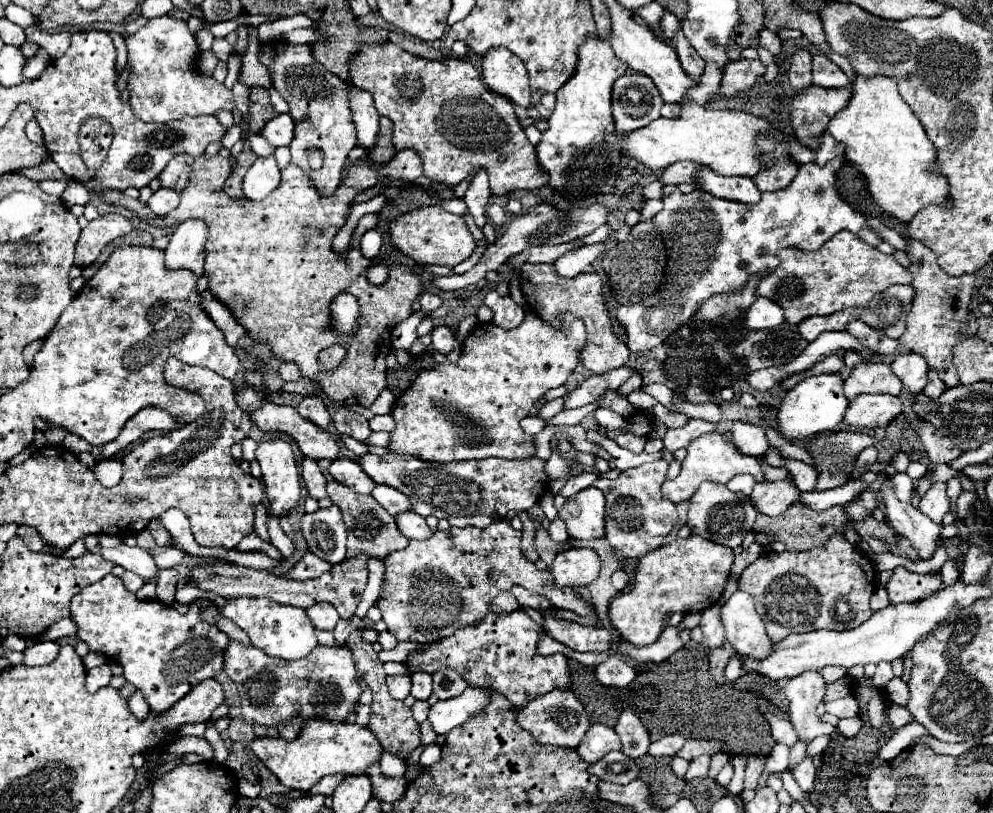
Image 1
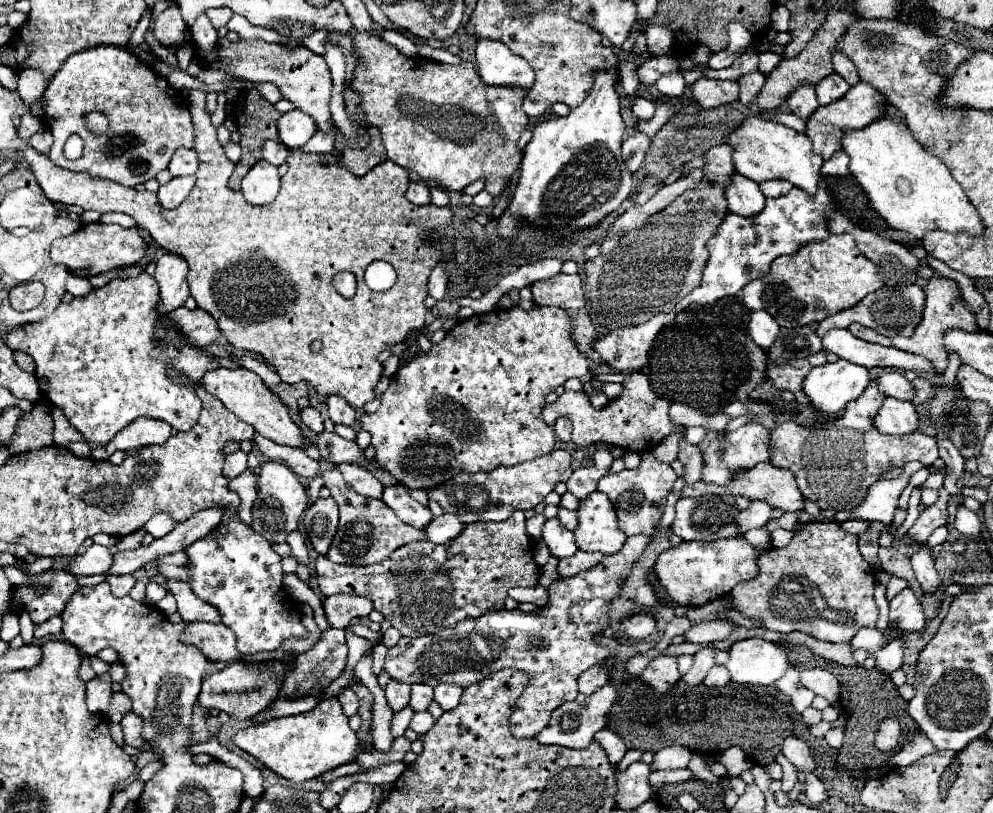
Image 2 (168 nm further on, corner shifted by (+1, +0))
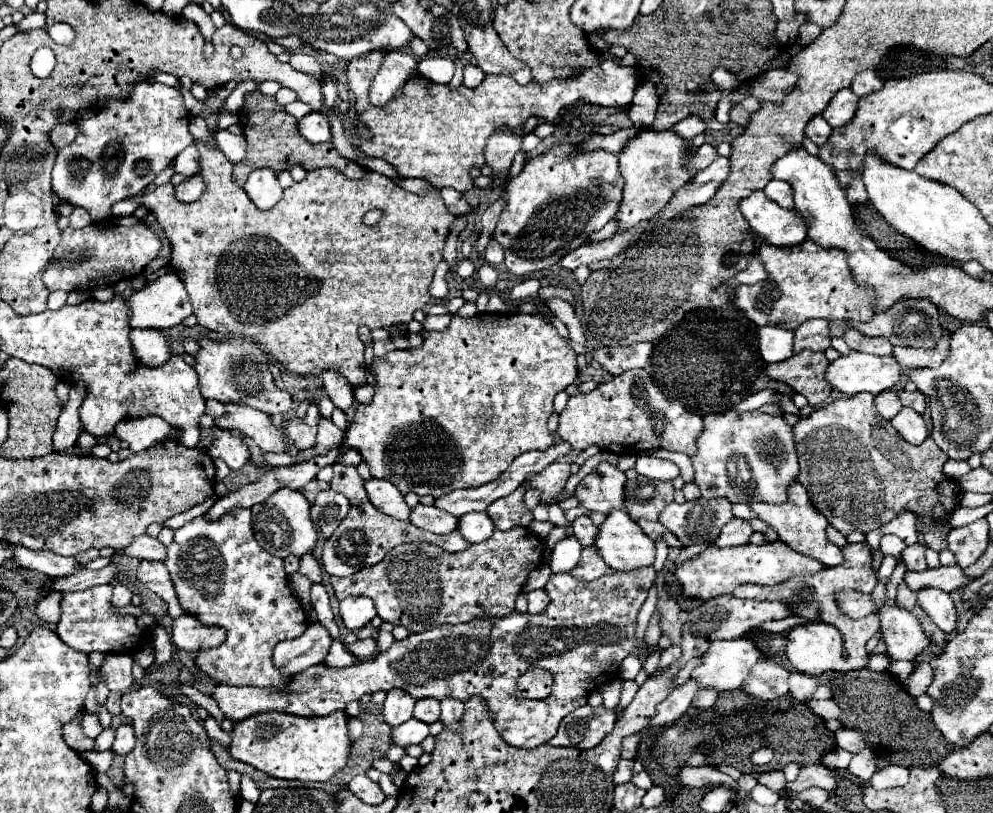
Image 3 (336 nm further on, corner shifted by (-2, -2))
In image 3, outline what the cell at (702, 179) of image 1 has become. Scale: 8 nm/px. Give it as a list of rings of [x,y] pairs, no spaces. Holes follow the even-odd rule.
[[[756,191],[740,201],[740,213],[750,227],[772,245],[786,247],[806,239],[806,229],[800,219],[792,211],[776,205],[762,191]]]

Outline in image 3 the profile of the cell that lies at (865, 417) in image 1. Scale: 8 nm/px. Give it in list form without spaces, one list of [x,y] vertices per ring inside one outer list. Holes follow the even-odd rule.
[[[902,407],[902,411],[890,423],[912,445],[920,445],[928,437],[926,423],[924,423],[922,415],[918,415],[914,409]]]

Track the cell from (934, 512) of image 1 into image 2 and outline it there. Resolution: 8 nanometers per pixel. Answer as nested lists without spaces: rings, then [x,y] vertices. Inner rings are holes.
[[[945,489],[939,491],[939,501],[931,507],[927,507],[919,519],[915,521],[915,525],[909,529],[909,541],[911,543],[927,543],[927,537],[941,525],[947,525],[947,501],[949,501],[949,493]]]

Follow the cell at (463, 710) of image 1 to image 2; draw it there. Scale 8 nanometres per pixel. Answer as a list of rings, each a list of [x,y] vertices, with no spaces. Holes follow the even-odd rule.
[[[425,711],[425,713],[415,713],[413,719],[411,719],[411,723],[409,723],[409,727],[411,727],[415,733],[425,735],[425,733],[435,725],[435,721],[437,721],[437,719],[435,719],[429,711]]]

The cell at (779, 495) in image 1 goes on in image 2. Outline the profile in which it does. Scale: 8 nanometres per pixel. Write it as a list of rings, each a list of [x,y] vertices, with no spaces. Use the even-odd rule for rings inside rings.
[[[751,503],[745,511],[735,517],[735,525],[739,527],[739,535],[745,535],[749,529],[763,527],[771,519],[773,509],[767,503]]]

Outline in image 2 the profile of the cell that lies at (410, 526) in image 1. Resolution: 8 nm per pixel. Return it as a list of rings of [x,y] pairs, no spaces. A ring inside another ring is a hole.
[[[441,515],[437,519],[433,519],[433,523],[429,523],[429,527],[425,527],[427,539],[433,543],[447,543],[451,539],[455,539],[457,535],[461,535],[461,531],[465,529],[465,523],[457,517],[457,515]]]

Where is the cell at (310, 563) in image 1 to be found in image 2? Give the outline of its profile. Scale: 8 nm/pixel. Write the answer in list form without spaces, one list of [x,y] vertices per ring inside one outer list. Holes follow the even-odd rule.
[[[515,511],[503,523],[471,523],[465,531],[453,539],[453,543],[435,545],[431,541],[413,541],[389,555],[389,559],[369,565],[337,565],[329,563],[323,555],[315,563],[315,575],[319,589],[325,597],[335,593],[355,593],[373,601],[375,609],[391,621],[405,637],[421,637],[439,633],[441,629],[455,627],[459,621],[469,617],[481,617],[491,609],[505,609],[505,597],[511,587],[529,587],[539,581],[539,565],[533,561],[533,541],[525,531],[525,513]]]

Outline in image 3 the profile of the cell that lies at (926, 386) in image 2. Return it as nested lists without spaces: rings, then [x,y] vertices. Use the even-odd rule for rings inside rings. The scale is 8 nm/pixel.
[[[900,391],[900,399],[902,399],[902,403],[904,403],[904,407],[912,407],[916,413],[924,413],[924,409],[926,409],[926,397],[924,397],[924,393],[920,393],[920,391]]]

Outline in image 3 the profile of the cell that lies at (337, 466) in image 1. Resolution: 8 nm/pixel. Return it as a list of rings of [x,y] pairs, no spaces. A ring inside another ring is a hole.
[[[368,479],[364,483],[366,487],[366,493],[368,493],[368,499],[370,503],[380,509],[382,513],[386,515],[392,515],[396,519],[402,519],[402,521],[408,521],[408,513],[410,513],[410,507],[406,505],[402,493],[396,489],[396,485],[392,485],[390,481],[384,481],[384,479]]]

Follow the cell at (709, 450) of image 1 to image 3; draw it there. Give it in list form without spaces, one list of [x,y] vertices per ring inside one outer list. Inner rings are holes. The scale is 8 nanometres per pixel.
[[[792,483],[792,487],[788,487],[788,501],[784,501],[784,505],[768,505],[766,501],[750,501],[748,503],[752,507],[752,511],[756,513],[756,517],[760,517],[762,521],[766,521],[784,543],[788,543],[794,551],[804,553],[812,559],[818,559],[824,565],[840,565],[842,563],[842,555],[840,549],[828,541],[826,537],[826,517],[822,513],[818,513],[814,509],[814,505],[808,499],[808,493],[804,489],[802,483]]]

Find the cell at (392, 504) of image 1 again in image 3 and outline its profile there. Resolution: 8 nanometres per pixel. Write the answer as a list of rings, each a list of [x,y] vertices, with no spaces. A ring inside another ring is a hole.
[[[416,505],[410,509],[410,523],[426,529],[430,533],[438,533],[438,535],[446,535],[452,533],[456,529],[458,517],[438,509],[438,507],[426,507],[426,505]]]

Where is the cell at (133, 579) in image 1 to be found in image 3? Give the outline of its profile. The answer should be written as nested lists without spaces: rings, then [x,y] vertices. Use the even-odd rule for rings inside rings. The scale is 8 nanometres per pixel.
[[[118,583],[114,585],[114,595],[112,595],[112,605],[114,607],[128,607],[130,599],[134,595],[134,589],[126,583]]]

